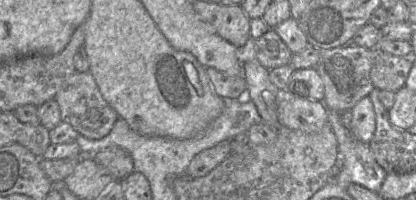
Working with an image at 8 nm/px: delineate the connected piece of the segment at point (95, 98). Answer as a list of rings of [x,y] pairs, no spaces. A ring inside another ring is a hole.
[[[76,71],[69,76],[56,93],[54,100],[59,105],[61,121],[70,124],[79,135],[87,139],[98,140],[105,137],[119,117],[101,95],[89,71]]]

